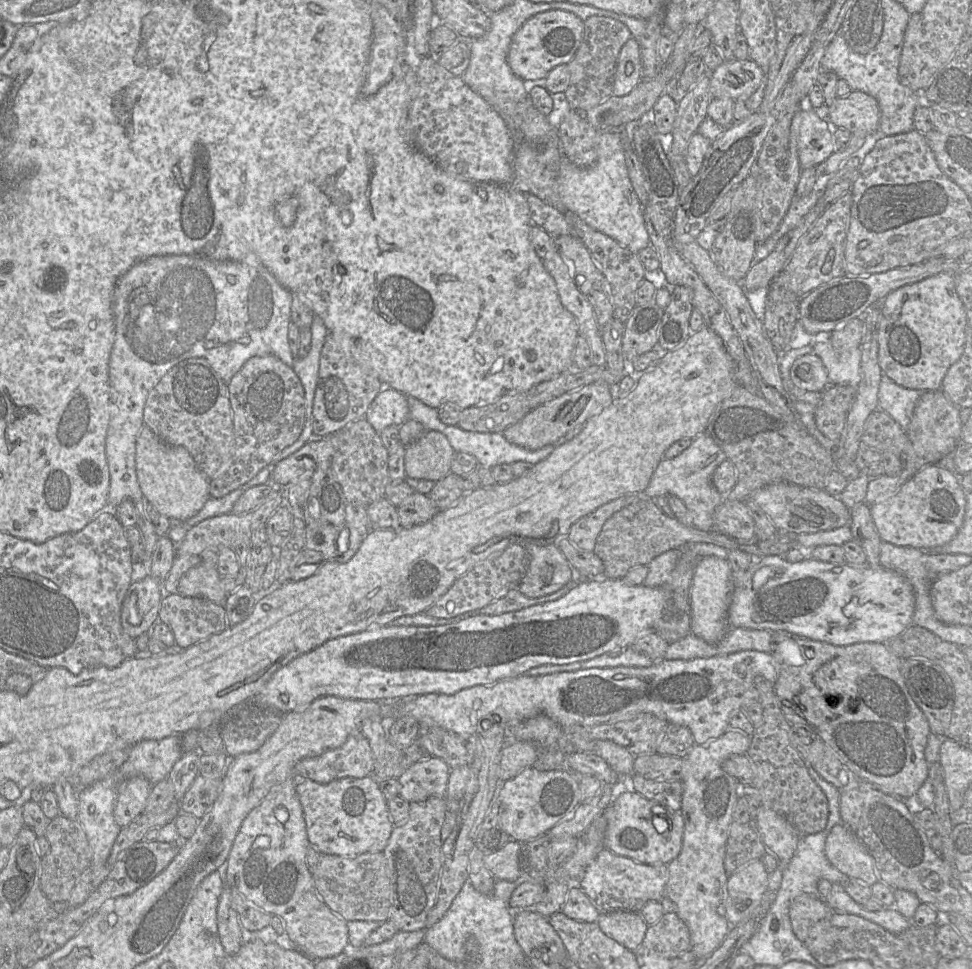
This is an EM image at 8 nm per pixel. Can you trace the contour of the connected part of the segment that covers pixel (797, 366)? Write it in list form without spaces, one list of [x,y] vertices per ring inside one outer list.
[[[807,354],[797,358],[790,368],[790,379],[799,389],[823,392],[828,386],[827,370],[820,357]]]

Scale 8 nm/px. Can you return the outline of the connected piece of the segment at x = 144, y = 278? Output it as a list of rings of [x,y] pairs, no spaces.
[[[248,254],[242,260],[214,260],[198,255],[161,255],[152,256],[133,265],[118,281],[113,296],[113,337],[110,351],[108,349],[108,378],[109,378],[109,423],[105,437],[105,452],[108,462],[110,484],[108,506],[113,510],[124,499],[141,501],[143,498],[138,484],[136,472],[136,441],[143,425],[143,408],[145,401],[160,379],[179,362],[188,358],[205,358],[223,382],[229,383],[232,377],[241,369],[244,363],[253,356],[273,355],[288,366],[292,366],[294,357],[288,339],[291,323],[290,313],[293,294],[283,287],[272,272],[260,261],[255,254]]]

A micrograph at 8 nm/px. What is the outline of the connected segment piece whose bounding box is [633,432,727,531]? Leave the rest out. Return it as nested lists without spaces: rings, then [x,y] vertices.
[[[705,432],[697,434],[691,444],[678,456],[663,458],[653,472],[646,489],[636,495],[644,495],[647,498],[663,496],[666,500],[669,495],[680,498],[692,518],[692,527],[700,531],[714,529],[714,515],[716,508],[722,503],[722,495],[714,487],[712,476],[716,468],[725,460],[725,453]]]

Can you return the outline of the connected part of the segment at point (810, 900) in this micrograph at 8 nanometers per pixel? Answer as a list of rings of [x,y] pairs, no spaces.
[[[806,893],[796,896],[792,900],[789,910],[790,921],[795,936],[801,942],[805,942],[810,928],[817,921],[833,912],[834,910],[820,897]]]

